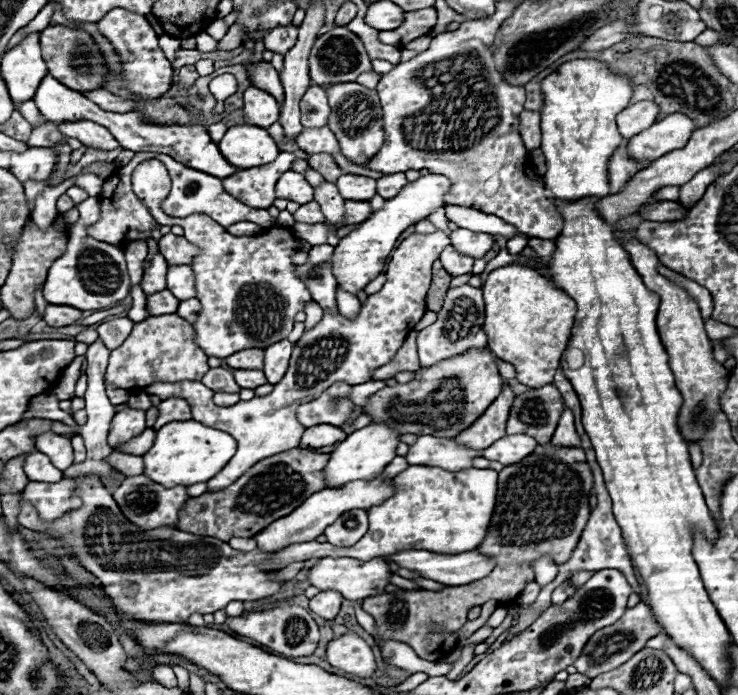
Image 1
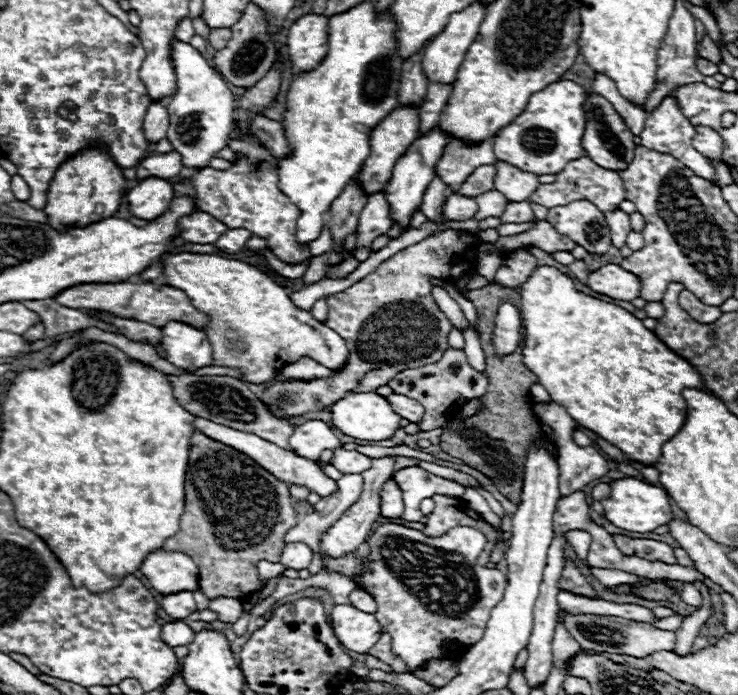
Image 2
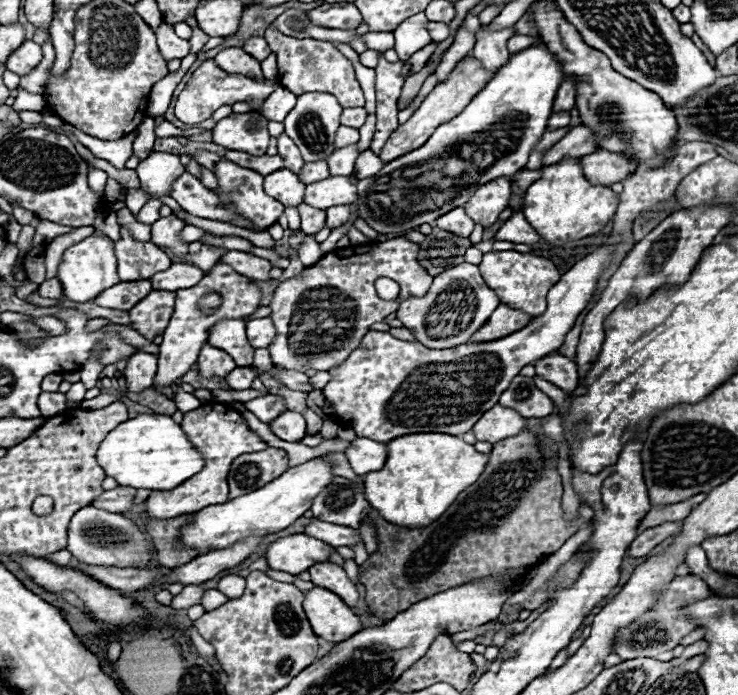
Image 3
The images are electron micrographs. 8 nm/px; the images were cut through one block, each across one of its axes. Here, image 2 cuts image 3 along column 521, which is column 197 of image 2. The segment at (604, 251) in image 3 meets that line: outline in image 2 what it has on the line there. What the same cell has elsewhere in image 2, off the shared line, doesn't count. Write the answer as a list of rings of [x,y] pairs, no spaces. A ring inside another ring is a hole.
[[[168,322],[162,326],[162,350],[170,364],[188,372],[212,366],[212,344],[208,336],[188,324]]]

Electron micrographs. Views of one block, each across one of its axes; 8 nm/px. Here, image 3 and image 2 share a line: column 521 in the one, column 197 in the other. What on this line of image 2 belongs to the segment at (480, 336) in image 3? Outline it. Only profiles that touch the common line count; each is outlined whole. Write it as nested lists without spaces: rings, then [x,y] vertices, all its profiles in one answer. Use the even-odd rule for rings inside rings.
[[[118,282],[118,284],[76,284],[66,288],[64,292],[58,292],[54,300],[62,306],[76,308],[76,310],[102,310],[116,314],[120,318],[132,318],[138,322],[148,322],[158,328],[162,328],[166,322],[176,320],[184,322],[188,326],[194,326],[198,330],[204,330],[206,324],[210,322],[210,316],[204,312],[198,312],[188,296],[176,288],[170,286],[160,286],[154,282]]]

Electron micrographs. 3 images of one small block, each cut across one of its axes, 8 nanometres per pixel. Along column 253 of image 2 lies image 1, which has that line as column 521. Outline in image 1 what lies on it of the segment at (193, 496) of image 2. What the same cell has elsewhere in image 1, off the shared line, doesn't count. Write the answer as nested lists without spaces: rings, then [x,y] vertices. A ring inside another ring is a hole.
[[[550,442],[544,446],[538,444],[536,450],[524,460],[504,466],[498,472],[496,506],[486,538],[476,548],[476,552],[496,560],[490,576],[458,588],[446,586],[438,592],[396,588],[394,592],[366,598],[362,608],[374,618],[376,642],[404,642],[428,662],[446,658],[456,644],[456,636],[452,632],[468,622],[466,614],[470,608],[482,606],[490,600],[500,600],[500,604],[506,604],[518,598],[524,586],[534,580],[532,562],[538,558],[550,556],[556,566],[570,558],[570,552],[574,552],[582,536],[582,528],[590,516],[590,488],[592,472],[582,448],[552,446]],[[430,624],[440,624],[440,628],[430,632]]]

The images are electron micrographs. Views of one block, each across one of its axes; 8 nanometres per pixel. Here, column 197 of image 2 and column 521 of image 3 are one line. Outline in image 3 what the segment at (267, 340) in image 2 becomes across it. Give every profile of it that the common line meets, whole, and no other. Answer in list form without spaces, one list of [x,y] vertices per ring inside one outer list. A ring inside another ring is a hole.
[[[490,250],[484,254],[478,268],[486,284],[500,296],[504,304],[510,304],[512,308],[520,308],[528,312],[532,318],[540,316],[546,310],[546,292],[552,288],[552,284],[560,280],[558,268],[550,260],[532,254],[520,254],[514,250],[504,250],[504,252]]]

